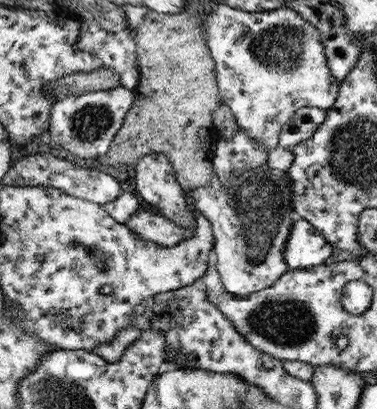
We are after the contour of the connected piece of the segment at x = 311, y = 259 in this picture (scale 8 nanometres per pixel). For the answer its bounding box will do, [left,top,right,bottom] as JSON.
[283,219,334,269]

